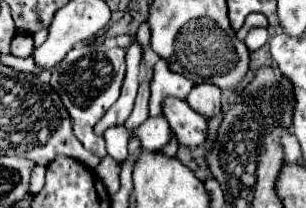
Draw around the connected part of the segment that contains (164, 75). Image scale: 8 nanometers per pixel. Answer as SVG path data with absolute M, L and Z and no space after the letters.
M158 61L154 65L154 77L150 81L150 103L148 103L148 113L150 117L162 117L162 101L166 97L178 97L178 99L186 99L190 89L192 89L192 81L176 75L168 69L166 61Z

